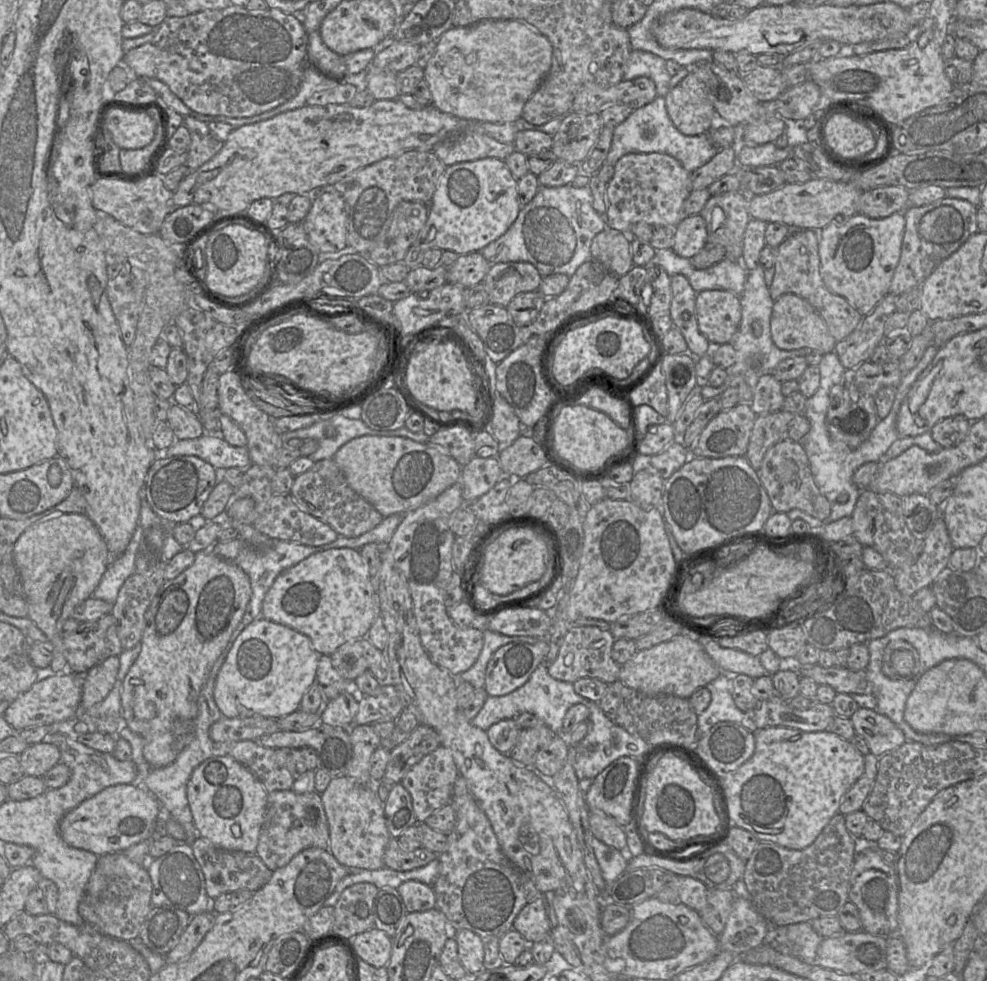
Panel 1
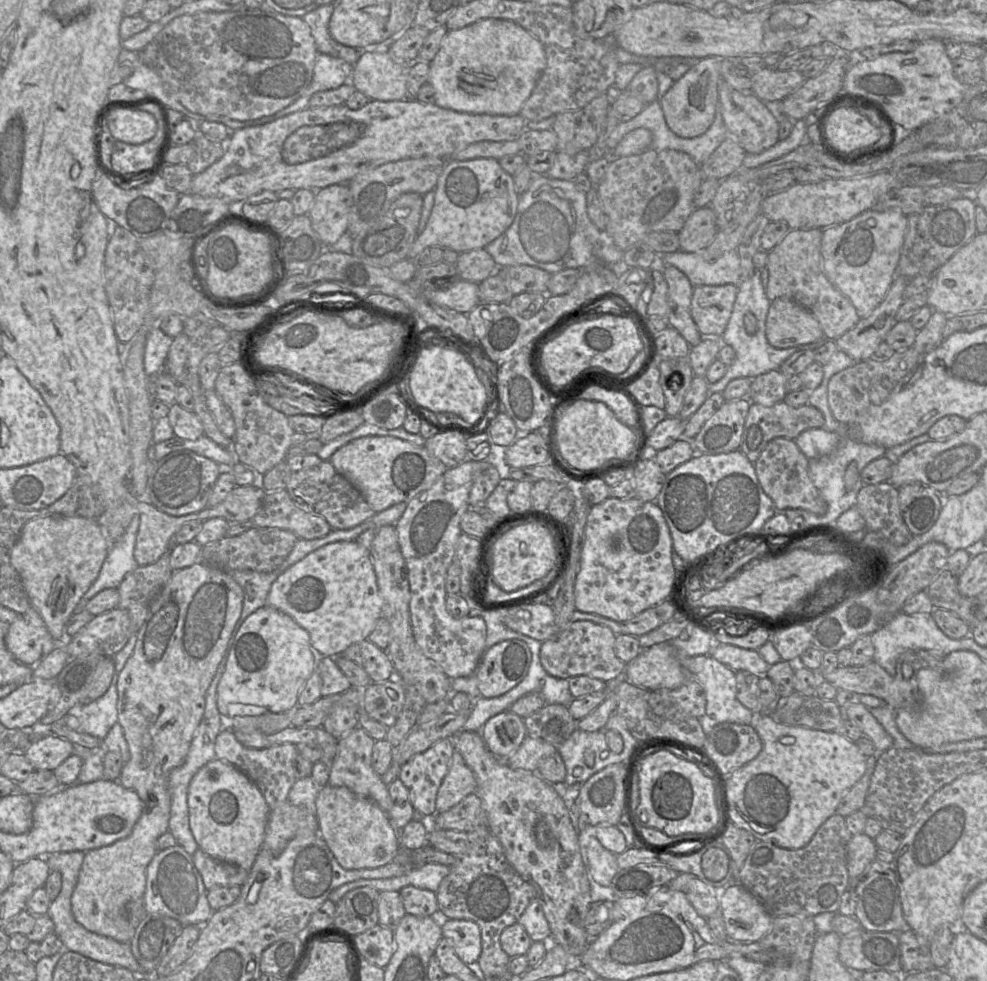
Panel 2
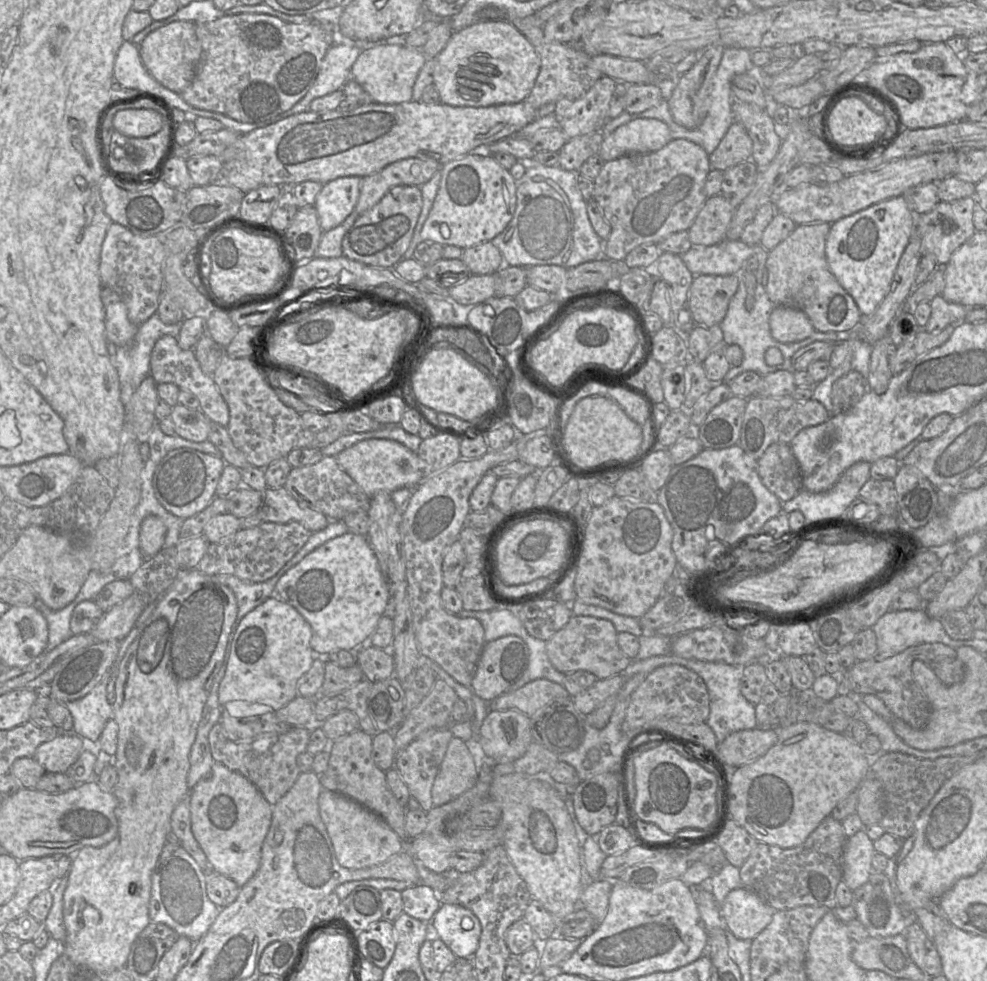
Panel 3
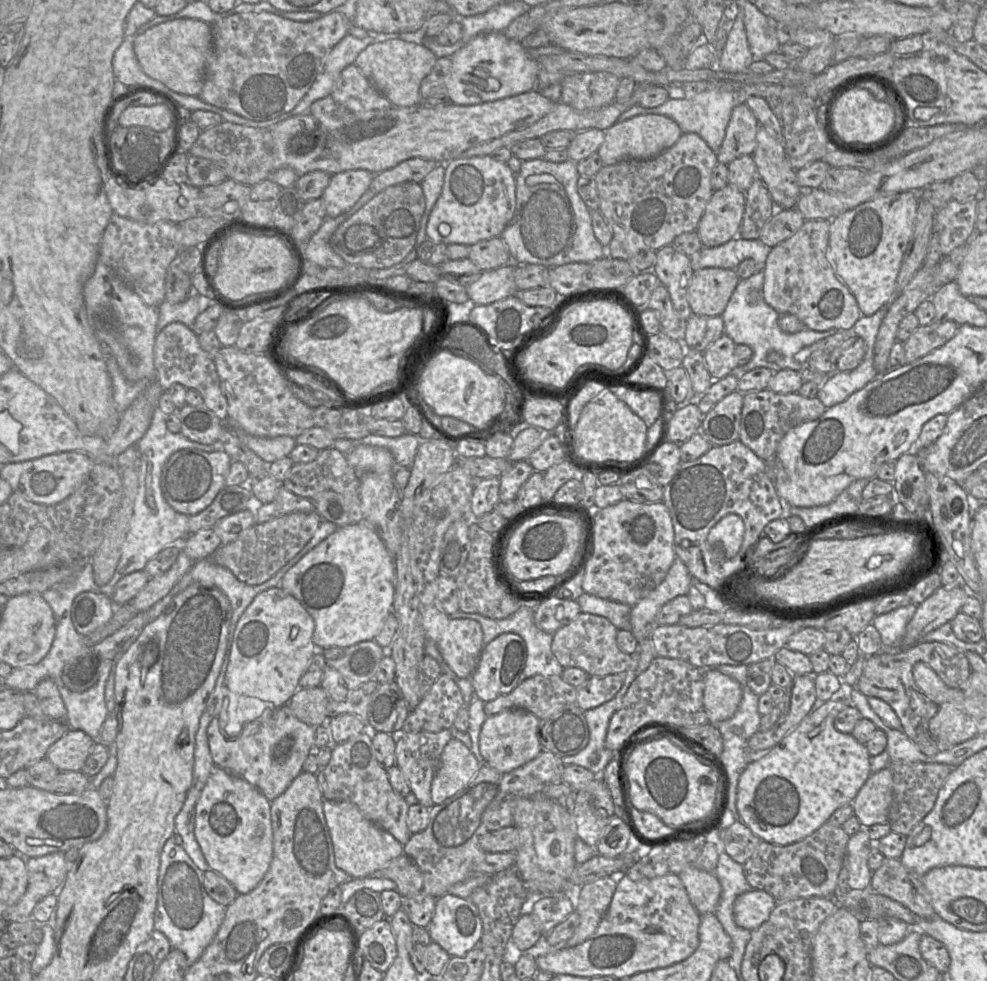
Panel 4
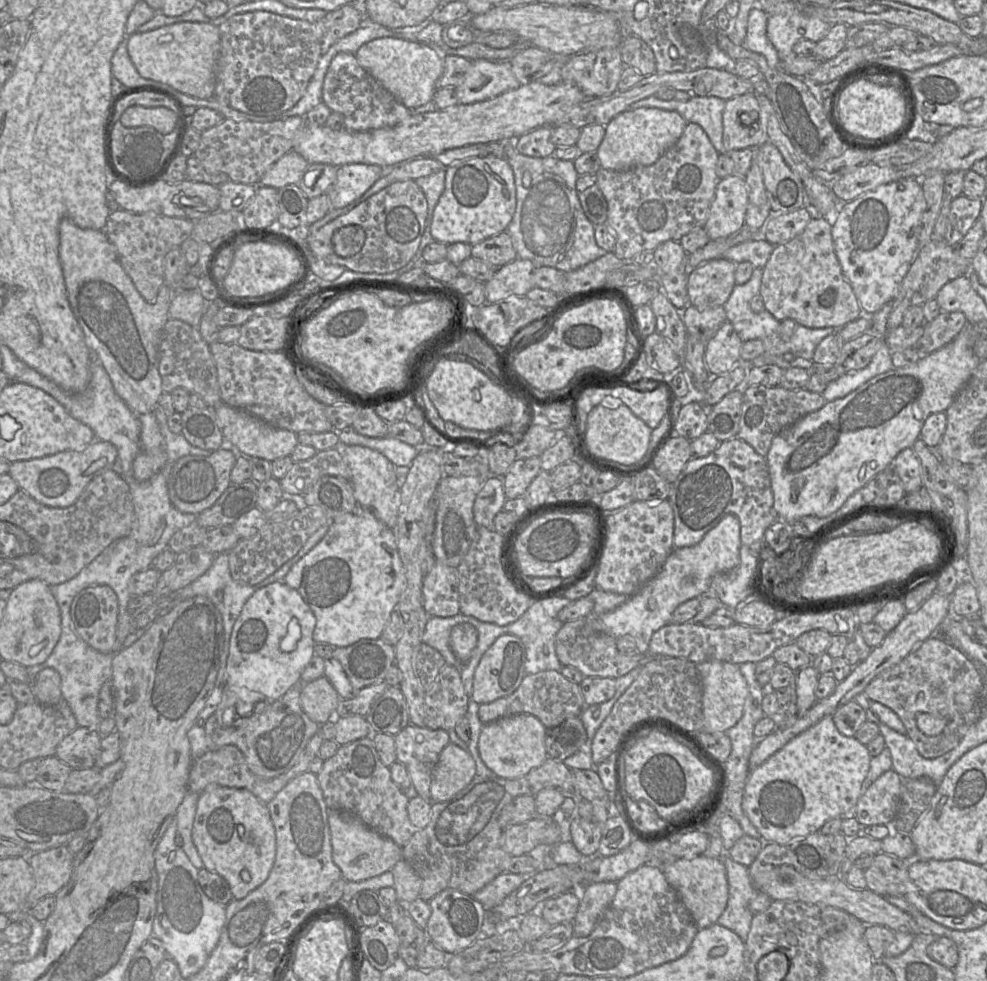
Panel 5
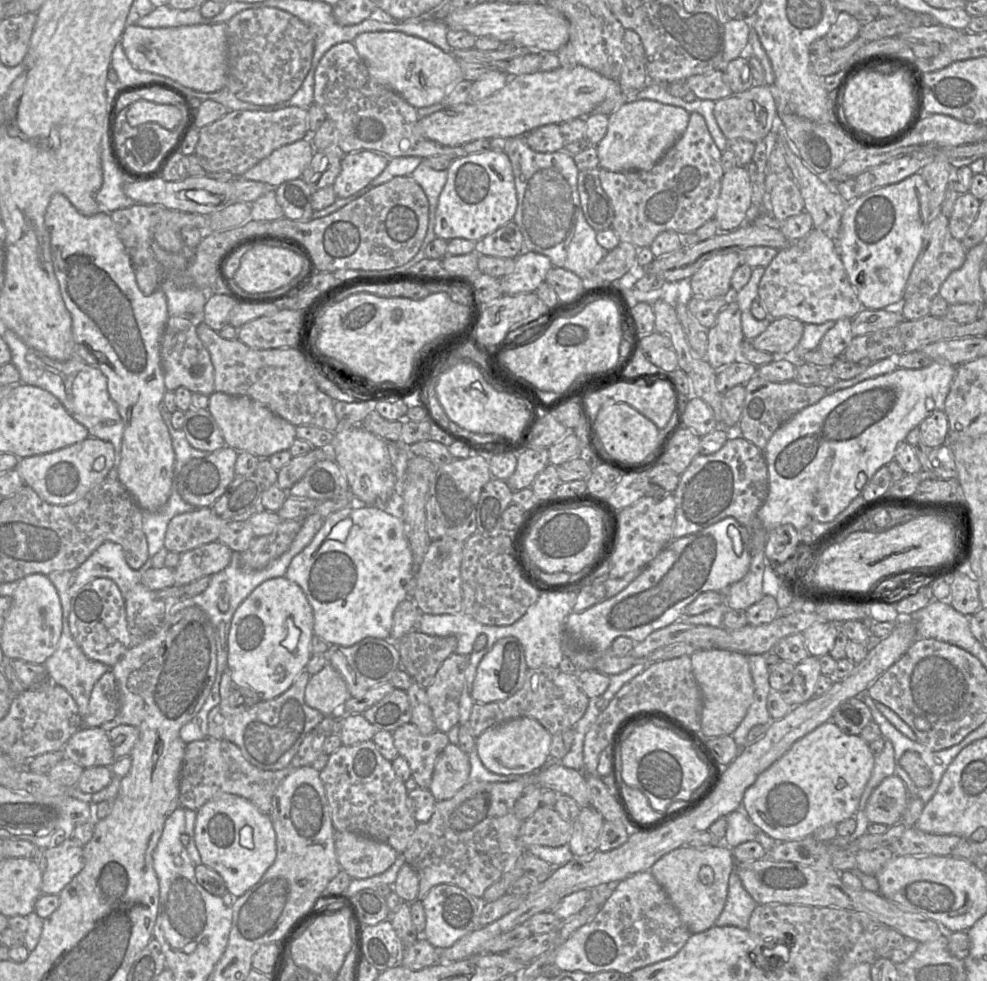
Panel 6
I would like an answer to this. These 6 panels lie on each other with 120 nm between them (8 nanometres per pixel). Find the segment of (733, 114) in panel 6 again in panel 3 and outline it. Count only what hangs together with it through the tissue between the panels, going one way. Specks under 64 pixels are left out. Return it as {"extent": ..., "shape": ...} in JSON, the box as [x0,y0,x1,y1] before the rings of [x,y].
{"extent":[710,121,753,171],"shape":[[[734,121],[726,135],[710,155],[711,169],[725,171],[747,160],[751,160],[753,142],[745,127]]]}

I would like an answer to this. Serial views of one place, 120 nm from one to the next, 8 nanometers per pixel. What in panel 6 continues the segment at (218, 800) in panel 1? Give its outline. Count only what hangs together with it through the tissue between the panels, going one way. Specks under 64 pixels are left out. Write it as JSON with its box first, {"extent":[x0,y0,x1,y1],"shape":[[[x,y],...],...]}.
{"extent":[194,795,277,897],"shape":[[[220,795],[197,811],[194,840],[202,864],[215,870],[223,878],[228,892],[236,897],[242,896],[262,878],[277,855],[276,833],[270,815],[262,813],[252,802],[238,795]]]}

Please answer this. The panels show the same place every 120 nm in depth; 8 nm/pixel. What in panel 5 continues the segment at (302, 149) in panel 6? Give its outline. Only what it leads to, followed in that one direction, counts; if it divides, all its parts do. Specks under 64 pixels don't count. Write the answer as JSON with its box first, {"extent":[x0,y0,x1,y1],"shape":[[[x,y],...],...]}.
{"extent":[259,150,308,189],"shape":[[[291,150],[267,169],[259,185],[280,189],[289,184],[298,184],[308,166],[304,157]]]}

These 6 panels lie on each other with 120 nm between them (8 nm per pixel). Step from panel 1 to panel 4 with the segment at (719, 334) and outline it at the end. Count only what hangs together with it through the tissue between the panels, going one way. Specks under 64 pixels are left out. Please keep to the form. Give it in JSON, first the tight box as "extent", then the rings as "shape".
{"extent":[688,269,739,315],"shape":[[[733,269],[695,270],[688,287],[688,302],[693,314],[722,315],[739,280]]]}

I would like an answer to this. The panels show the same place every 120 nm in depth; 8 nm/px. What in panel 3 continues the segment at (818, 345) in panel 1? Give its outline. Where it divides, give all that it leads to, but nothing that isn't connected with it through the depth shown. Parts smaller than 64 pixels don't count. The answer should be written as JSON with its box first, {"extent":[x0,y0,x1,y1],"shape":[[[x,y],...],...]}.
{"extent":[769,306,816,343],"shape":[[[775,306],[769,325],[771,335],[781,343],[802,341],[816,331],[808,315],[792,306]]]}

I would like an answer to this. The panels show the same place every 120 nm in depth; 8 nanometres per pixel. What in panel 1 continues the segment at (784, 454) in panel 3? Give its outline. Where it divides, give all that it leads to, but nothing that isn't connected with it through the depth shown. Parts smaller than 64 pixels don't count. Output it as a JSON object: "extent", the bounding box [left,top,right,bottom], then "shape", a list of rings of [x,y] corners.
{"extent":[758,440,830,520],"shape":[[[784,440],[771,446],[763,458],[758,476],[770,499],[773,512],[788,513],[799,509],[819,520],[829,517],[830,503],[814,481],[809,459],[801,442]]]}

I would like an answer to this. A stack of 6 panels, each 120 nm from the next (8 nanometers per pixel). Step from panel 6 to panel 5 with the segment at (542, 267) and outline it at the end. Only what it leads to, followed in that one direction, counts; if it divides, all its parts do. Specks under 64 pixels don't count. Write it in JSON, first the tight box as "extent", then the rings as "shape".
{"extent":[484,258,534,303],"shape":[[[520,258],[498,268],[493,277],[484,283],[486,303],[495,303],[511,295],[526,296],[533,288],[534,268],[533,262]]]}

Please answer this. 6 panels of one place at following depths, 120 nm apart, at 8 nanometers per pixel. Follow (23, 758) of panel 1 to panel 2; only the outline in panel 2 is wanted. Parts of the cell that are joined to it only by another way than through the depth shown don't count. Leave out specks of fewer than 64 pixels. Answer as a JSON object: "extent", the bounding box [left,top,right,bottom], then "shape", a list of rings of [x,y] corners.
{"extent":[24,734,74,771],"shape":[[[42,734],[24,751],[35,770],[54,771],[73,754],[74,744],[53,734]]]}

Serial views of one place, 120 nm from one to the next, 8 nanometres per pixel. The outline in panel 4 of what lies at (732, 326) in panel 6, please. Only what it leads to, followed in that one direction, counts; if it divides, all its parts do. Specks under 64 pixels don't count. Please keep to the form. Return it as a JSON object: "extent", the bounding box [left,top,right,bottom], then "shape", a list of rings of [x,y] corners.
{"extent":[704,333,738,379],"shape":[[[724,333],[704,351],[704,360],[713,379],[721,379],[735,372],[738,367],[735,347],[735,342]]]}

